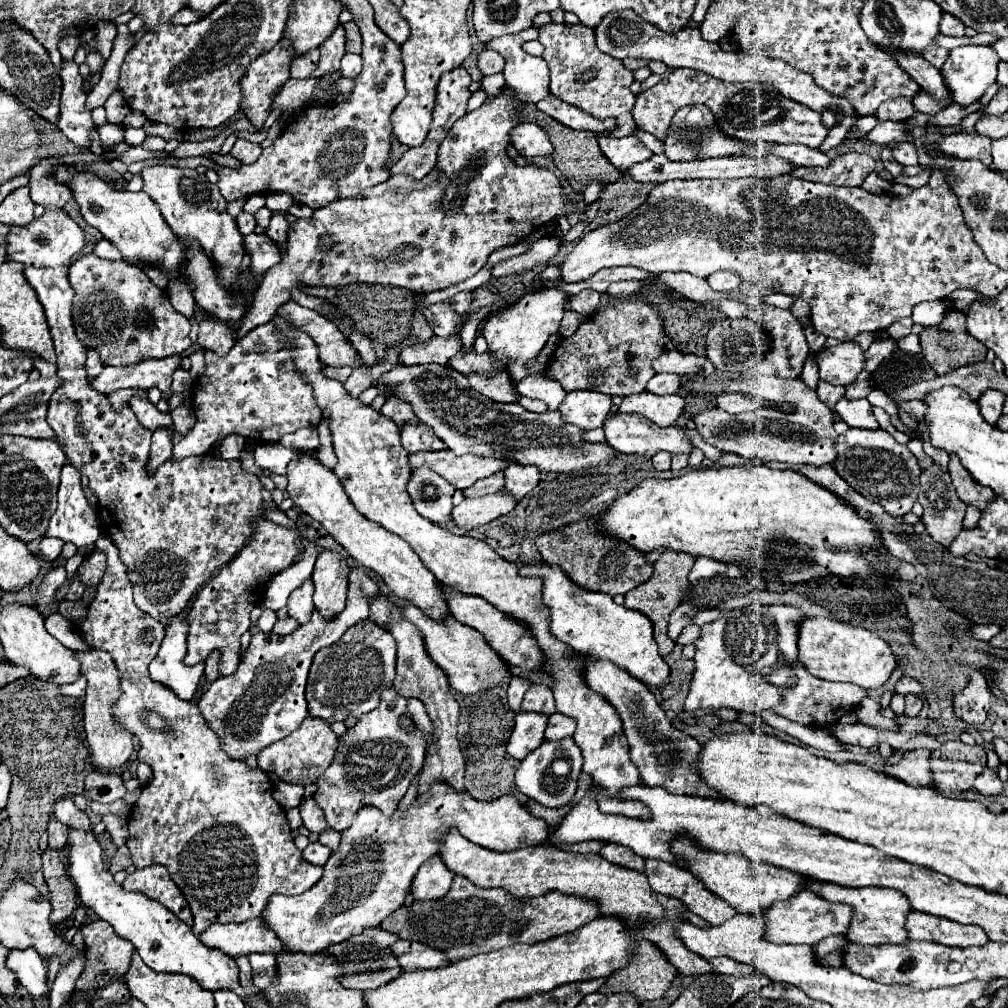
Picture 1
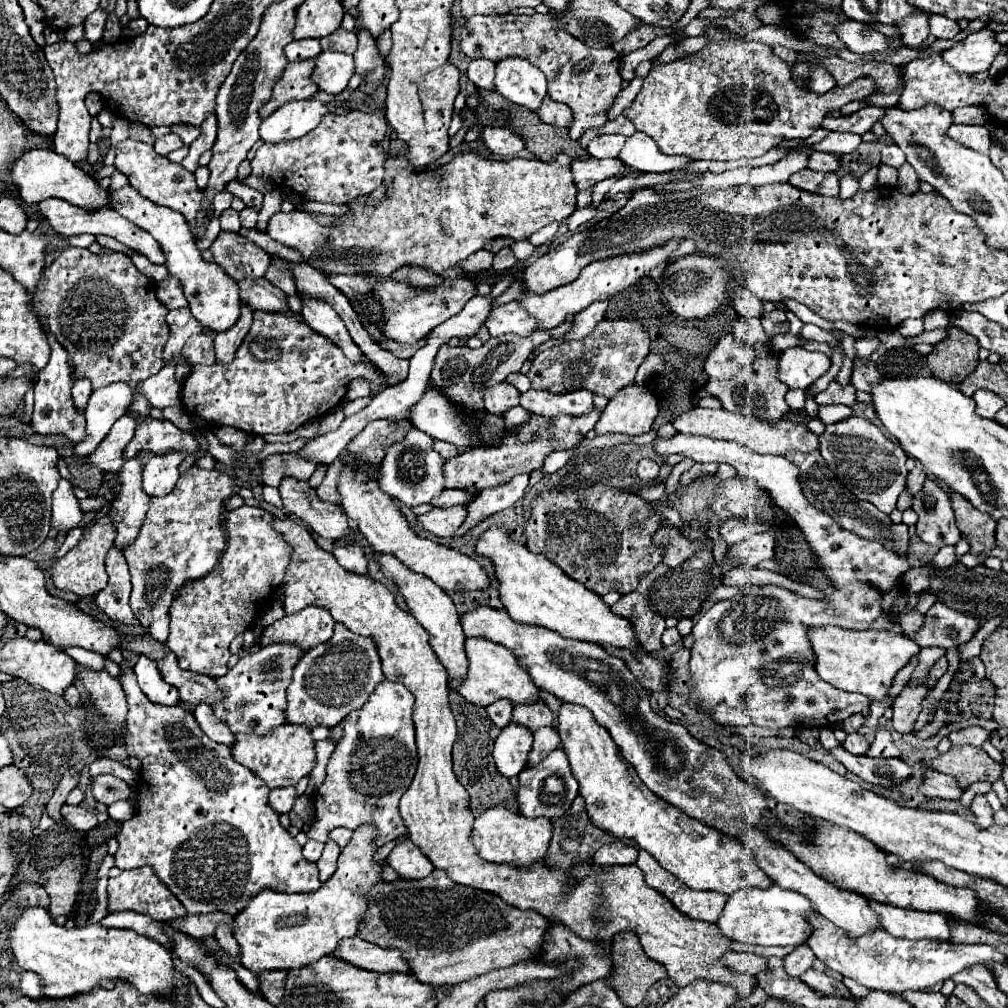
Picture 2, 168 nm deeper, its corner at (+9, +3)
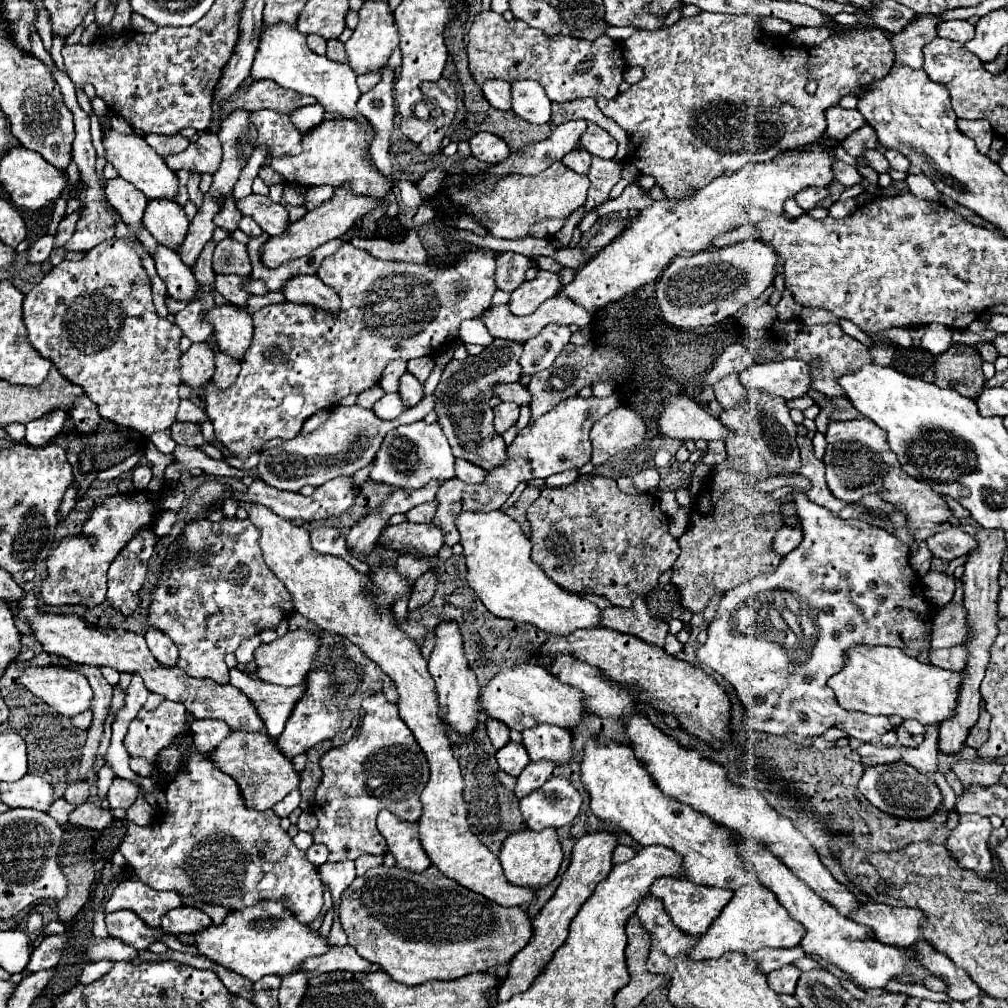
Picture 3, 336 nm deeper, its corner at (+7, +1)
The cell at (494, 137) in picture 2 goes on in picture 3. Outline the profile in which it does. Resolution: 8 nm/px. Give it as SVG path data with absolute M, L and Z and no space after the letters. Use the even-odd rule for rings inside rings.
M476 133L470 139L470 151L472 157L484 163L500 163L510 155L508 145L498 135L492 133Z

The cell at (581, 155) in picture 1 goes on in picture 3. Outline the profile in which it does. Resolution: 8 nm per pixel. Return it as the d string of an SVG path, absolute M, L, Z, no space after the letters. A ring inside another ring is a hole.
M448 47L452 59L454 59L454 65L456 65L456 73L458 73L458 79L462 83L462 91L464 91L464 107L466 107L466 127L470 127L472 131L488 131L488 133L494 133L498 137L502 137L510 147L512 151L516 149L522 149L526 143L536 143L536 141L542 141L542 139L548 139L550 137L550 125L534 125L534 123L528 123L524 119L520 119L514 111L498 111L494 109L482 95L482 89L476 85L476 81L472 79L470 71L468 71L468 61L466 61L466 49L464 47Z

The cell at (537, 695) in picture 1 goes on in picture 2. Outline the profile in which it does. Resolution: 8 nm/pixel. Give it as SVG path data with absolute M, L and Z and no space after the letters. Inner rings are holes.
M532 701L532 703L516 705L512 711L512 721L528 727L530 731L536 731L544 725L552 725L554 715L546 705L546 701Z

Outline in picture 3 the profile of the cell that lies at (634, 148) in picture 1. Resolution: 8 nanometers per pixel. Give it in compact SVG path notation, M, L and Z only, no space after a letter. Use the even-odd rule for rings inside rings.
M588 123L586 133L580 137L580 145L590 155L596 155L596 157L602 157L602 159L614 159L616 149L618 149L616 139L596 123Z

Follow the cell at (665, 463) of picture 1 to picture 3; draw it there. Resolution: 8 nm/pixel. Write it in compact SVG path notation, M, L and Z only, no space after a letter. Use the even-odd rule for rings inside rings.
M644 469L638 475L634 475L634 487L638 491L652 491L652 489L656 489L658 481L660 481L660 475L658 475L656 469Z

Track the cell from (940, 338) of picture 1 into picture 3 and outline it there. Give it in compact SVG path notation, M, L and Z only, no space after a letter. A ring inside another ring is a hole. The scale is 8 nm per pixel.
M952 345L948 351L940 353L936 359L936 381L938 387L950 387L962 393L964 397L974 397L974 389L980 387L984 391L984 375L982 375L982 359L974 347L968 345Z

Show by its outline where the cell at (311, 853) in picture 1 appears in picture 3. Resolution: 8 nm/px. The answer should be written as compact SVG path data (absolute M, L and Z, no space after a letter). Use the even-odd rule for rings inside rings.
M312 845L308 851L306 851L306 857L310 863L314 863L316 867L324 865L326 859L328 859L328 849L324 845Z

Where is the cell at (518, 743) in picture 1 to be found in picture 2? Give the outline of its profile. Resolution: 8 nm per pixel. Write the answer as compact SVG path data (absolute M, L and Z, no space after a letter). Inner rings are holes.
M512 721L512 725L502 729L494 741L492 755L498 771L506 777L514 777L516 773L520 773L526 765L530 747L532 747L530 729L524 729L524 725Z

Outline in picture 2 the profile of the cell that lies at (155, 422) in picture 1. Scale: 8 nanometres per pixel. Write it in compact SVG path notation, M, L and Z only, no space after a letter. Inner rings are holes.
M130 413L132 419L136 419L136 433L134 433L134 439L126 445L124 449L124 459L130 459L134 457L136 453L140 451L152 451L152 453L166 453L170 449L184 449L188 453L194 453L198 449L194 437L182 429L178 429L172 421L168 419L154 419L154 417L134 417Z

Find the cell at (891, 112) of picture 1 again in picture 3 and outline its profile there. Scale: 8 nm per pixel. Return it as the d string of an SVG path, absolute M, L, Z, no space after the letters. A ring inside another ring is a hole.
M834 105L834 107L828 107L826 111L826 123L828 123L826 135L842 141L846 135L866 125L866 119L858 109L842 109L840 105Z

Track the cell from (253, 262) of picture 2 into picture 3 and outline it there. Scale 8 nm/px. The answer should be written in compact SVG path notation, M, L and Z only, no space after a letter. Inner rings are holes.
M226 237L216 245L214 251L214 273L230 275L236 273L240 277L248 277L252 273L246 245L234 241L232 237Z

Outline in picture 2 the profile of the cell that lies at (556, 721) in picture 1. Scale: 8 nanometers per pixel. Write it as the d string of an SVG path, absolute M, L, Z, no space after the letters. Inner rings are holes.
M542 727L534 733L534 745L532 751L528 755L528 765L536 765L540 763L552 749L556 749L560 745L560 737L556 727Z

